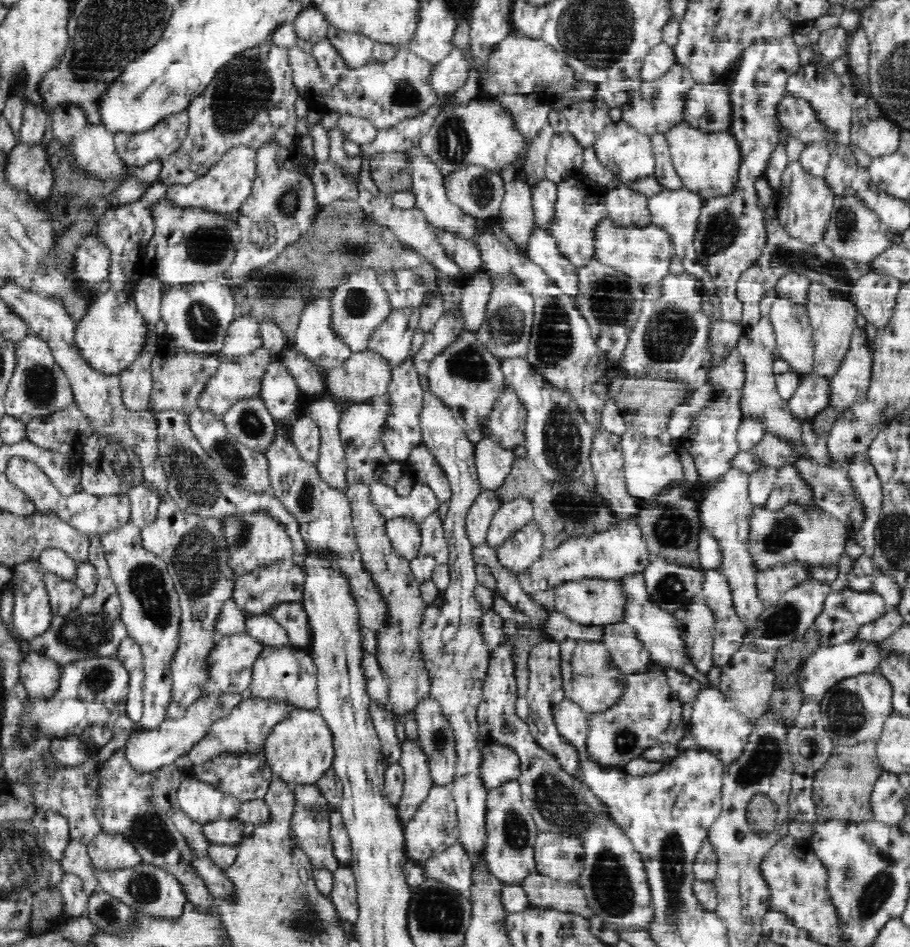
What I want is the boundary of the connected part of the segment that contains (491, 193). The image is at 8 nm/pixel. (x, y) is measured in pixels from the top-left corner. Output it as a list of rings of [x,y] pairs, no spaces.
[[[464,165],[464,168],[445,177],[445,186],[448,199],[460,207],[464,214],[478,220],[498,219],[505,196],[505,183],[498,171],[492,171],[482,165]]]

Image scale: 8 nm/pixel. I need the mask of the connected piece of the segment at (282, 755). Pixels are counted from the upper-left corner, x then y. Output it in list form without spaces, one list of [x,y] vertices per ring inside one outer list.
[[[296,709],[287,719],[276,724],[264,746],[266,760],[273,774],[295,785],[316,785],[332,768],[335,748],[334,737],[326,719],[317,709]]]

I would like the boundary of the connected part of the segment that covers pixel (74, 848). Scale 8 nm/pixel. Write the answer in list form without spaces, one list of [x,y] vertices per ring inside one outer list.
[[[70,840],[60,861],[65,872],[76,873],[82,879],[84,891],[89,897],[98,890],[99,882],[91,867],[87,845],[79,840]]]

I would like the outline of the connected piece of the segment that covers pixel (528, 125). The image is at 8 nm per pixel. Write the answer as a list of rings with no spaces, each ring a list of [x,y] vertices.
[[[502,94],[493,100],[498,101],[504,111],[508,111],[508,114],[512,115],[514,129],[520,131],[525,146],[529,147],[532,140],[550,122],[551,109],[548,105],[538,101],[537,94],[533,94],[533,96]]]

